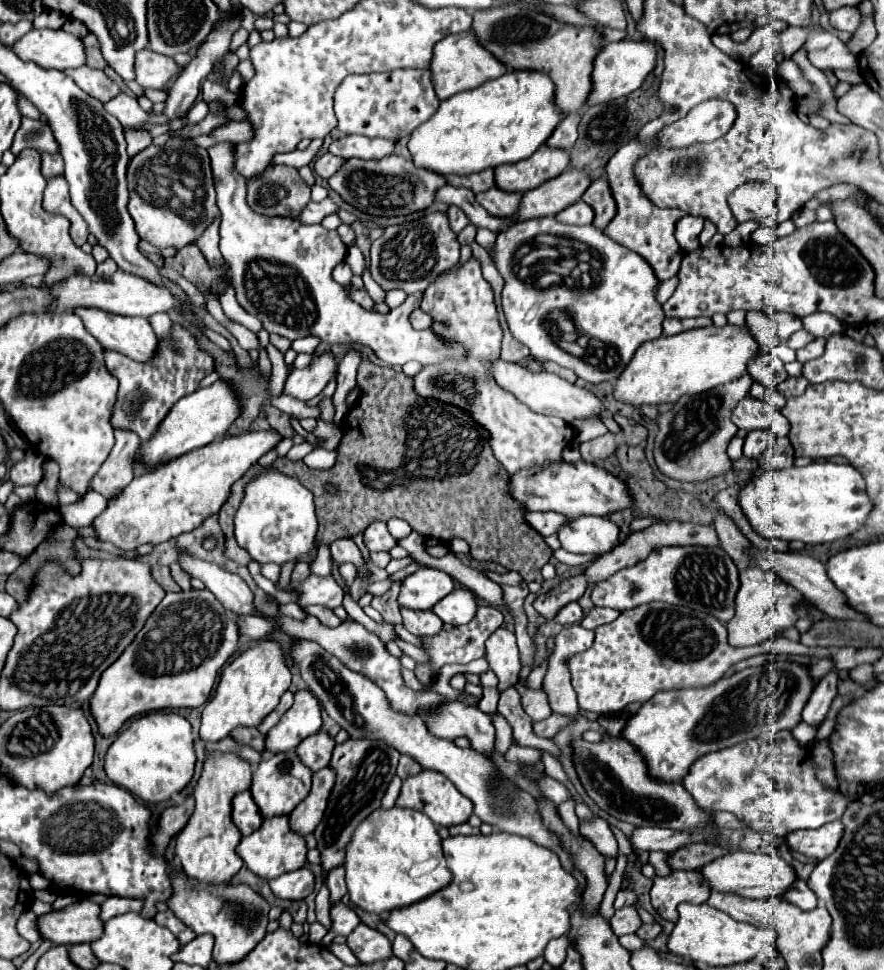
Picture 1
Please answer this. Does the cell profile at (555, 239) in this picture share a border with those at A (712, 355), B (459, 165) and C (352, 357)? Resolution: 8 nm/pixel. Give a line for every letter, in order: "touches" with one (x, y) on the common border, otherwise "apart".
A: touches (634, 353)
B: apart
C: apart

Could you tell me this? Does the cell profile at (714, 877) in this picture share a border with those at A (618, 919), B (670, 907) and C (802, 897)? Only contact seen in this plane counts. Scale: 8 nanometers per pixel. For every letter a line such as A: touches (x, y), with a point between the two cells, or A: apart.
A: apart
B: touches (705, 879)
C: touches (789, 888)

